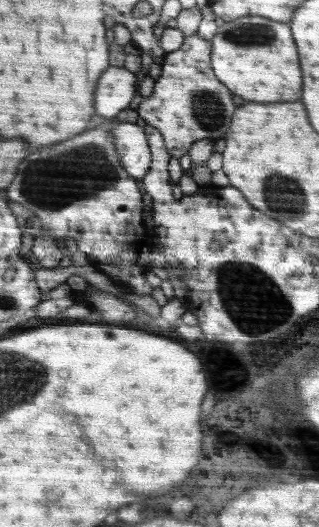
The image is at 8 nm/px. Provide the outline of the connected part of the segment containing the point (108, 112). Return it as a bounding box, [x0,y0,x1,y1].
[94,67,134,120]

